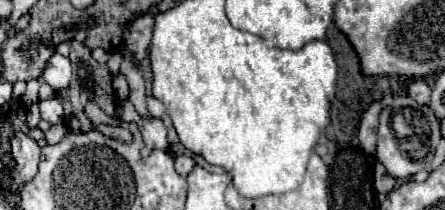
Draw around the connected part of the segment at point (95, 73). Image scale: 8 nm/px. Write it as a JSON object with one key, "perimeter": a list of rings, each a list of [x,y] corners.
{"perimeter":[[[73,41],[71,43],[71,53],[69,53],[69,59],[73,63],[73,79],[69,83],[67,89],[63,91],[57,91],[57,99],[61,101],[61,105],[65,107],[65,117],[63,117],[63,123],[69,127],[69,131],[73,133],[87,133],[87,131],[93,131],[93,129],[99,129],[97,125],[93,125],[87,117],[85,117],[85,105],[89,101],[97,103],[109,117],[115,117],[115,91],[111,87],[111,73],[107,69],[107,65],[103,63],[97,63],[93,57],[91,57],[91,51],[83,45],[83,43],[77,43]]]}

